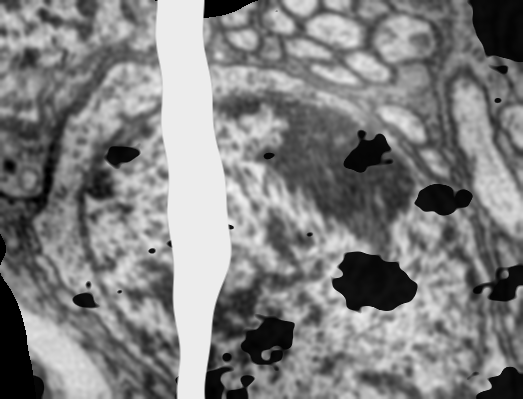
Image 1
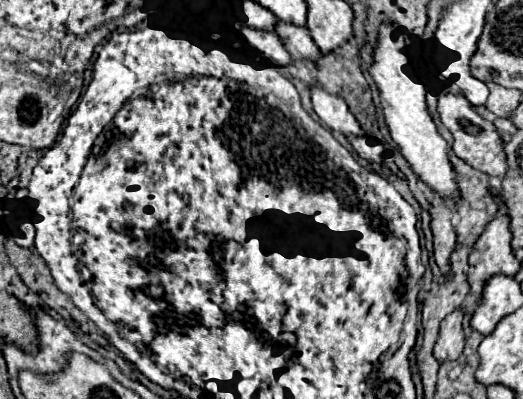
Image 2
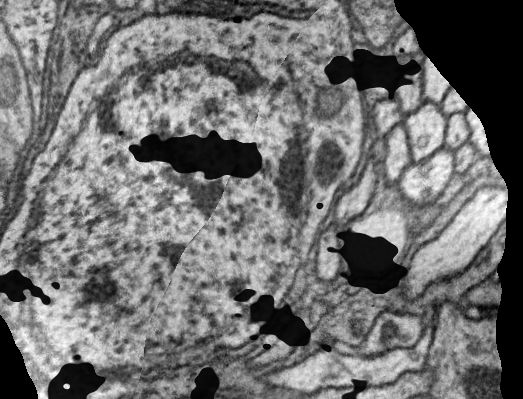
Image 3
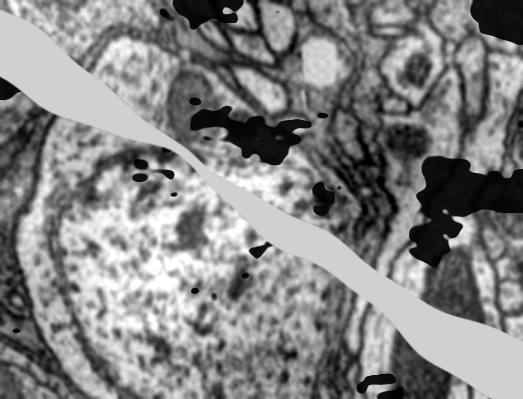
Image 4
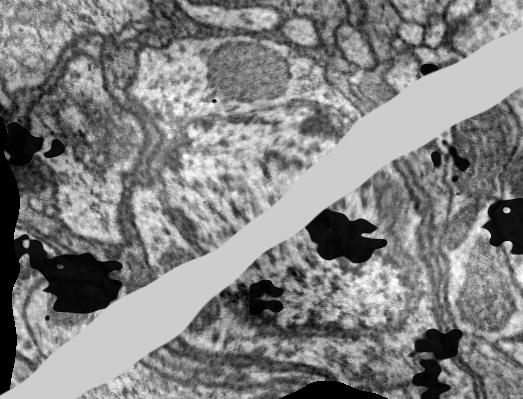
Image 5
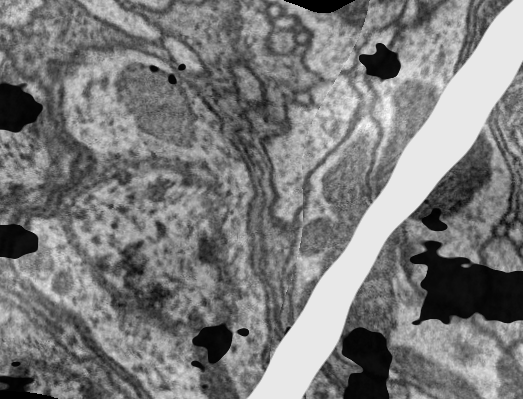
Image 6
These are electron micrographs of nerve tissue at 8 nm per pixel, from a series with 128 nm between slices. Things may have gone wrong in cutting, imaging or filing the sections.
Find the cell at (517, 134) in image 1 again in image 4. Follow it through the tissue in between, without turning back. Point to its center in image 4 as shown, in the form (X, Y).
(414, 62)

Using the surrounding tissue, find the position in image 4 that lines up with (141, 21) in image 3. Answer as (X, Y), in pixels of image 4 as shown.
(6, 240)

